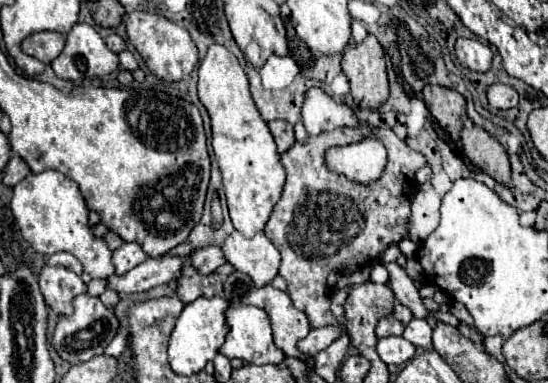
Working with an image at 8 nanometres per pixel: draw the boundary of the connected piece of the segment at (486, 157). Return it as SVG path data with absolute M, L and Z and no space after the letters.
M467 125L461 131L463 141L463 153L465 157L479 167L483 173L493 177L495 181L509 187L511 181L511 169L505 149L499 145L495 137L491 137L487 131L475 125Z

